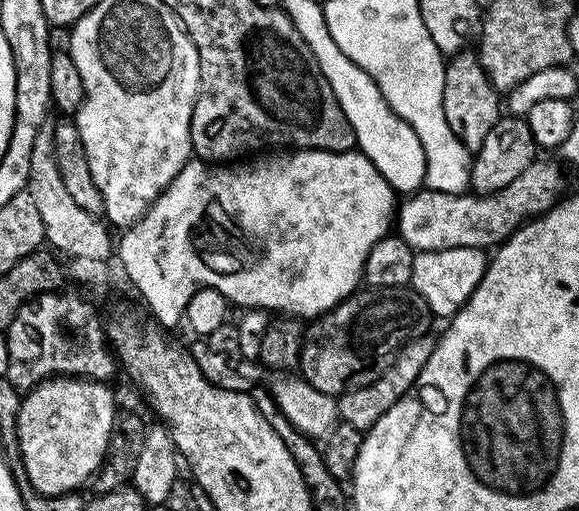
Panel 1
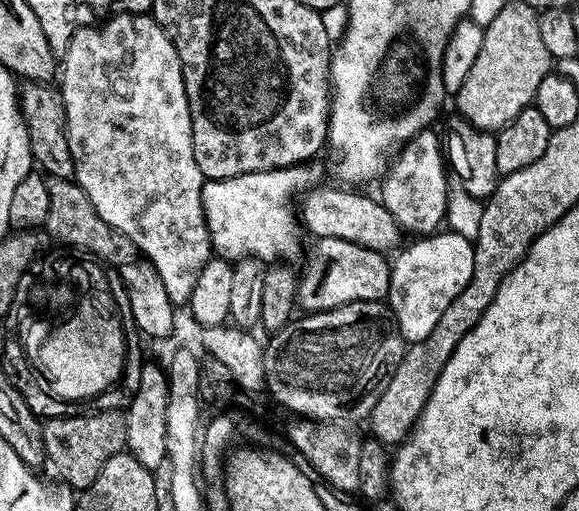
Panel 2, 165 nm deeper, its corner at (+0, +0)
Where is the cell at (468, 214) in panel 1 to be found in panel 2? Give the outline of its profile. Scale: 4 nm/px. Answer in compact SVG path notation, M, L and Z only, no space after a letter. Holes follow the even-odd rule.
M317 187L311 193L313 196L301 208L300 205L298 208L303 227L307 231L309 228L313 232L313 237L325 236L326 238L346 239L383 254L391 253L401 247L402 229L396 223L394 214L390 214L390 210L386 210L386 206L379 199L373 198L371 200L370 197L363 196L360 193L363 191L360 190L324 187ZM343 190L348 192L343 192Z

